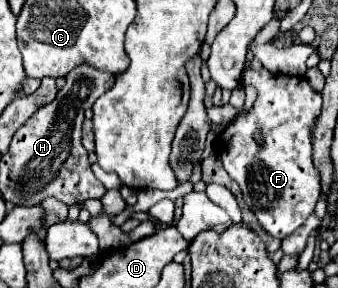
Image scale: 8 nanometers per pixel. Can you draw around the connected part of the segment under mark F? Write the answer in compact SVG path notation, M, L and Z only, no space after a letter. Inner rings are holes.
M266 68L254 72L246 70L244 74L250 74L250 80L254 80L254 86L258 88L258 98L254 102L254 108L234 120L220 136L218 136L218 156L224 162L226 172L230 178L240 186L244 202L252 208L262 228L276 240L284 240L290 236L298 226L304 224L304 220L314 212L314 206L320 198L320 174L312 166L312 124L322 108L322 94L316 92L306 78L302 76L286 76L286 74L272 74ZM262 132L262 144L256 142L254 134Z

